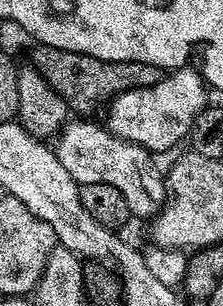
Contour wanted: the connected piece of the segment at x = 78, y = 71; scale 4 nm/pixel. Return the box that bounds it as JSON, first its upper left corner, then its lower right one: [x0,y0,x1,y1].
[32,45,163,115]

